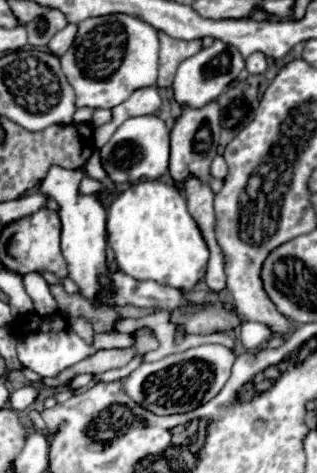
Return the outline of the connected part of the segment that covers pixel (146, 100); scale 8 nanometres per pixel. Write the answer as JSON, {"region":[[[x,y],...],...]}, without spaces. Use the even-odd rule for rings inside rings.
{"region":[[[154,86],[152,88],[140,88],[140,90],[136,90],[126,102],[122,102],[120,106],[116,106],[112,110],[114,118],[112,118],[110,129],[104,131],[102,135],[97,136],[97,141],[94,141],[94,146],[96,144],[100,144],[100,148],[104,146],[124,120],[128,120],[132,116],[156,114],[158,108],[160,108],[160,96],[158,96],[158,90]]]}

